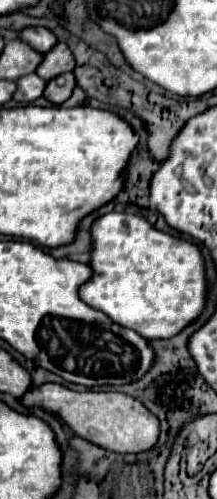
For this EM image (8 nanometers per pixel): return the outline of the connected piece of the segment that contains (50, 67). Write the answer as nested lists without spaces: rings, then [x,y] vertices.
[[[58,41],[56,47],[52,51],[48,51],[48,55],[44,55],[40,67],[36,67],[36,75],[40,75],[44,81],[50,81],[50,79],[58,77],[60,73],[66,73],[72,69],[74,69],[72,53],[66,47],[66,43]]]

